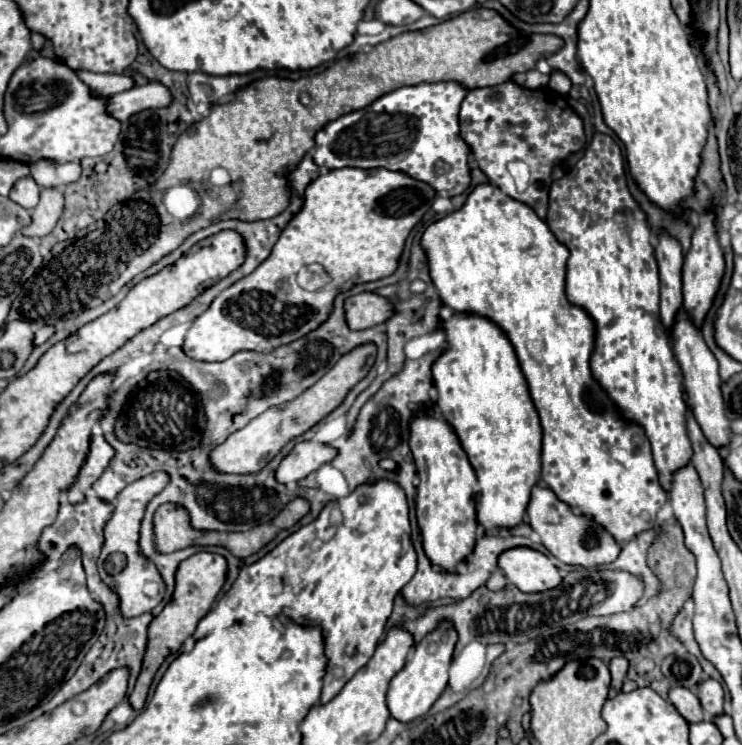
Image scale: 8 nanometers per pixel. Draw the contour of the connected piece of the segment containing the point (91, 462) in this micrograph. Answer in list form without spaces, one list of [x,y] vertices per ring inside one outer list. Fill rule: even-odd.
[[[95,425],[91,431],[91,451],[87,453],[87,459],[79,469],[75,483],[67,489],[67,497],[71,503],[79,503],[83,499],[85,489],[89,489],[93,481],[103,473],[111,457],[113,457],[113,447],[105,441],[101,427]]]

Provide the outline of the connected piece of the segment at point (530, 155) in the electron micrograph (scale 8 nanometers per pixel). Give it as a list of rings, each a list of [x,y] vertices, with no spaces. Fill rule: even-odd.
[[[513,79],[501,83],[497,89],[483,87],[469,91],[461,103],[459,129],[463,141],[471,147],[477,165],[487,175],[487,179],[505,195],[533,207],[541,219],[545,219],[547,213],[553,167],[565,161],[569,155],[581,151],[585,145],[583,121],[569,107],[563,95],[549,87],[527,89]],[[513,159],[525,161],[533,173],[533,181],[523,193],[517,193],[515,183],[507,173],[507,163]]]

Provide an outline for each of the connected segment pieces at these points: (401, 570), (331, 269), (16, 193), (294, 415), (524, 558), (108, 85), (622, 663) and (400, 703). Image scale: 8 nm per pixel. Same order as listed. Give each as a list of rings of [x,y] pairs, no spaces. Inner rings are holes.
[[[391,479],[361,483],[347,497],[327,503],[315,521],[299,527],[259,561],[243,567],[225,597],[221,597],[221,601],[211,609],[211,613],[207,613],[207,617],[199,621],[193,637],[199,639],[207,635],[207,631],[211,631],[215,625],[243,621],[247,615],[257,615],[257,611],[281,611],[299,623],[317,623],[323,629],[327,643],[327,679],[339,679],[339,685],[331,685],[331,689],[329,683],[325,683],[325,693],[321,699],[321,703],[325,703],[335,697],[339,689],[373,657],[379,637],[385,631],[385,623],[393,611],[395,597],[415,575],[417,553],[415,549],[403,549],[401,537],[405,531],[409,531],[409,505],[403,487],[399,487],[399,483],[391,483]],[[333,509],[339,511],[337,523],[331,521]],[[273,585],[281,585],[281,591],[277,595],[273,595]]]
[[[345,167],[339,171],[325,171],[317,179],[313,179],[305,187],[305,201],[299,213],[293,215],[293,221],[287,223],[287,227],[281,231],[275,247],[271,249],[271,255],[251,273],[221,291],[209,305],[205,313],[201,313],[193,325],[189,327],[183,343],[183,351],[197,361],[225,361],[233,353],[241,349],[251,349],[251,351],[261,351],[269,353],[275,347],[301,339],[315,327],[319,327],[331,307],[333,307],[333,297],[339,291],[351,289],[349,283],[367,283],[367,281],[377,281],[381,277],[387,277],[395,273],[399,255],[403,251],[405,239],[409,231],[421,221],[423,213],[429,209],[427,203],[431,203],[435,197],[435,191],[405,173],[395,173],[387,169],[353,169]],[[319,263],[331,277],[331,283],[327,287],[321,287],[319,291],[305,291],[297,283],[297,273],[303,265]]]
[[[27,177],[27,179],[19,179],[15,183],[15,187],[9,193],[9,199],[15,201],[17,205],[25,207],[25,209],[33,209],[39,203],[39,185],[35,183],[35,179]]]
[[[373,343],[357,347],[349,351],[347,355],[343,355],[343,359],[339,359],[339,363],[335,363],[335,367],[323,375],[323,379],[319,379],[299,397],[295,397],[289,403],[267,409],[263,415],[255,417],[249,425],[235,431],[223,443],[213,447],[209,455],[211,469],[219,473],[233,473],[233,475],[249,475],[249,473],[263,469],[265,463],[271,461],[273,455],[277,455],[285,443],[289,443],[293,437],[311,429],[315,423],[319,423],[325,415],[329,415],[345,399],[349,389],[369,373],[375,361],[375,355],[377,355],[377,347]],[[327,379],[333,379],[333,381],[327,381]]]
[[[529,547],[503,551],[503,555],[499,555],[499,567],[507,581],[525,593],[547,591],[561,583],[561,575],[551,559]]]
[[[75,71],[75,73],[91,89],[95,97],[111,97],[115,93],[121,93],[133,87],[133,79],[127,75],[97,75],[91,71]]]
[[[619,655],[619,657],[611,659],[609,669],[611,669],[611,697],[613,697],[613,695],[617,695],[621,691],[621,683],[623,683],[623,679],[627,675],[629,663],[627,663],[627,659],[623,655]]]
[[[451,621],[439,623],[435,631],[425,635],[413,649],[413,655],[409,657],[407,665],[391,679],[389,691],[387,691],[387,707],[391,711],[391,717],[409,723],[421,715],[425,715],[431,705],[439,699],[443,689],[449,681],[449,667],[453,663],[453,651],[455,651],[457,635],[455,627],[451,627]]]

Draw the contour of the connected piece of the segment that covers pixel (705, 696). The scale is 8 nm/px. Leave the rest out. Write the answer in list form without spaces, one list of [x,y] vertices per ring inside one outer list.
[[[705,677],[703,683],[699,683],[699,687],[697,687],[697,697],[701,701],[701,707],[709,715],[715,717],[715,715],[723,713],[723,689],[721,689],[719,681]]]

